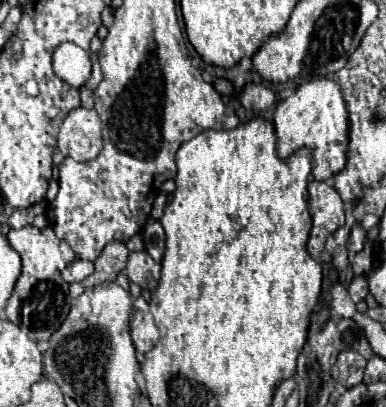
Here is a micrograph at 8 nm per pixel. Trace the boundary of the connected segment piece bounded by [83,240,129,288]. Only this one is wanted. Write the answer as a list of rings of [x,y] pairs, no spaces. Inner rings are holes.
[[[111,242],[107,244],[107,248],[103,248],[103,252],[97,256],[97,260],[93,262],[95,264],[95,272],[83,280],[83,286],[85,288],[93,288],[101,282],[109,282],[109,280],[115,280],[117,274],[125,268],[125,262],[127,262],[127,246],[123,242]]]

